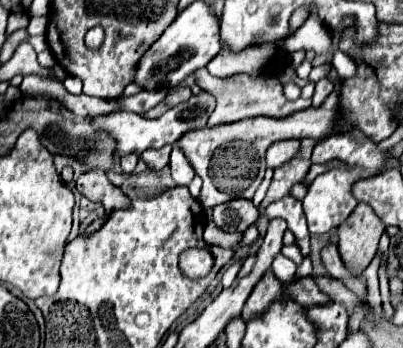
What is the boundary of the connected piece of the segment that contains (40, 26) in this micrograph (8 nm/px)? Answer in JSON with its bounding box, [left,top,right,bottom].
[27,16,47,36]

